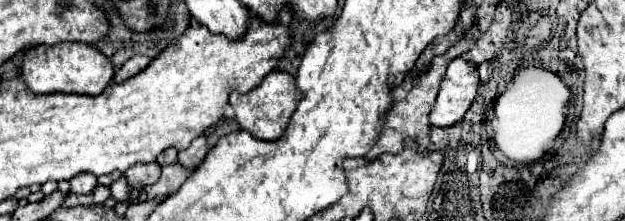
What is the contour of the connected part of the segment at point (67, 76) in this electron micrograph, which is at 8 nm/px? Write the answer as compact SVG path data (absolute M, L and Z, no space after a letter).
M59 42L53 46L39 44L25 52L23 68L21 68L21 76L27 88L35 94L53 94L53 92L71 94L73 92L73 94L97 96L111 82L113 74L115 74L115 68L105 54L101 54L95 46L77 44L77 42Z

